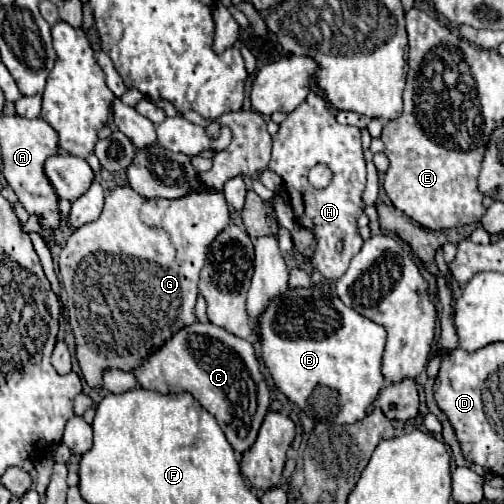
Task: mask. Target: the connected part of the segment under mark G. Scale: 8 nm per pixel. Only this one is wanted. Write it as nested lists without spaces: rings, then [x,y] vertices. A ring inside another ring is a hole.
[[[240,109],[234,113],[224,113],[216,119],[204,119],[196,111],[182,113],[188,121],[198,125],[210,125],[212,121],[220,125],[228,125],[232,129],[232,143],[228,149],[216,153],[212,157],[212,169],[208,173],[200,173],[200,181],[208,185],[212,191],[192,193],[192,197],[182,197],[180,201],[164,201],[164,199],[146,199],[138,195],[132,187],[118,187],[110,191],[106,197],[106,205],[102,215],[78,227],[60,253],[60,279],[66,289],[66,313],[68,323],[76,341],[76,361],[80,365],[80,375],[90,389],[102,389],[102,375],[106,369],[134,371],[144,365],[144,361],[160,349],[174,333],[182,327],[196,323],[194,305],[198,297],[198,279],[200,269],[208,257],[210,243],[228,227],[230,213],[222,195],[222,185],[236,175],[254,175],[268,167],[272,137],[266,129],[266,121],[258,111]],[[116,291],[120,291],[126,299],[116,299]]]

